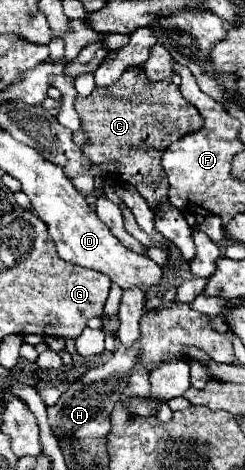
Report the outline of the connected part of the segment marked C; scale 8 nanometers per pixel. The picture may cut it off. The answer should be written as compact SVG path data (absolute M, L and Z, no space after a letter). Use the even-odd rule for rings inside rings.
M128 67L114 87L96 87L88 97L76 97L74 109L90 137L84 155L96 165L118 161L118 179L134 185L150 207L168 199L168 179L162 167L166 145L190 131L198 131L204 123L198 109L180 95L176 85L168 79L150 83L142 67Z

